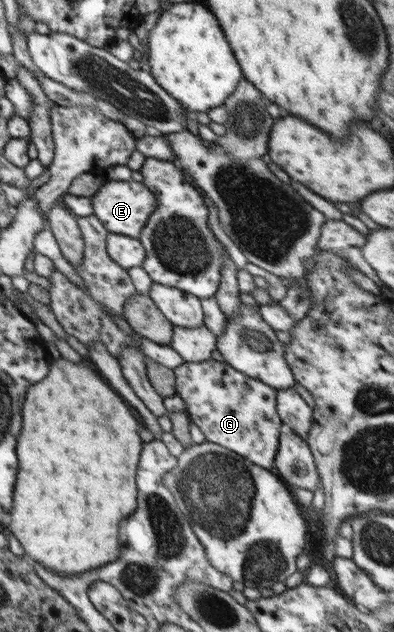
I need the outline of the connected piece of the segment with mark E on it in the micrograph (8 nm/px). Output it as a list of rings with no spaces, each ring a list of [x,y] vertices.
[[[133,179],[104,182],[99,191],[91,198],[93,215],[99,217],[99,221],[103,223],[108,232],[119,233],[119,235],[133,237],[133,239],[139,239],[141,230],[146,227],[149,215],[155,210],[157,204],[159,204],[157,197],[145,187],[145,184]]]

